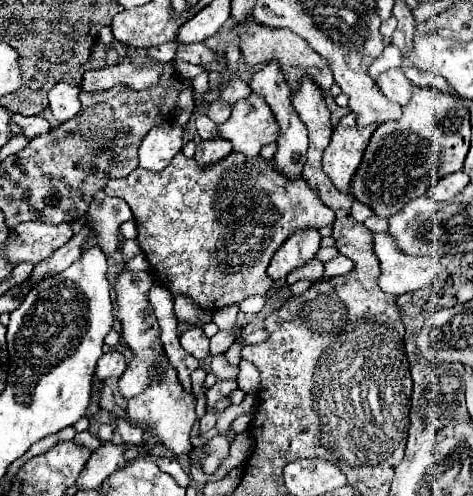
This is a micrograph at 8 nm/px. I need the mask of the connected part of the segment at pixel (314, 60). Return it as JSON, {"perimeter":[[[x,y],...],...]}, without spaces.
{"perimeter":[[[253,16],[243,20],[243,24],[241,22],[233,24],[231,30],[237,32],[237,36],[239,36],[239,48],[241,48],[243,56],[245,56],[245,64],[255,66],[255,64],[267,64],[267,60],[279,60],[283,64],[283,72],[287,76],[287,82],[289,82],[291,90],[295,90],[295,80],[299,78],[299,72],[307,72],[323,90],[329,90],[331,84],[335,82],[327,60],[321,54],[313,52],[309,48],[309,44],[303,38],[299,38],[297,34],[293,34],[291,30],[263,26]]]}

